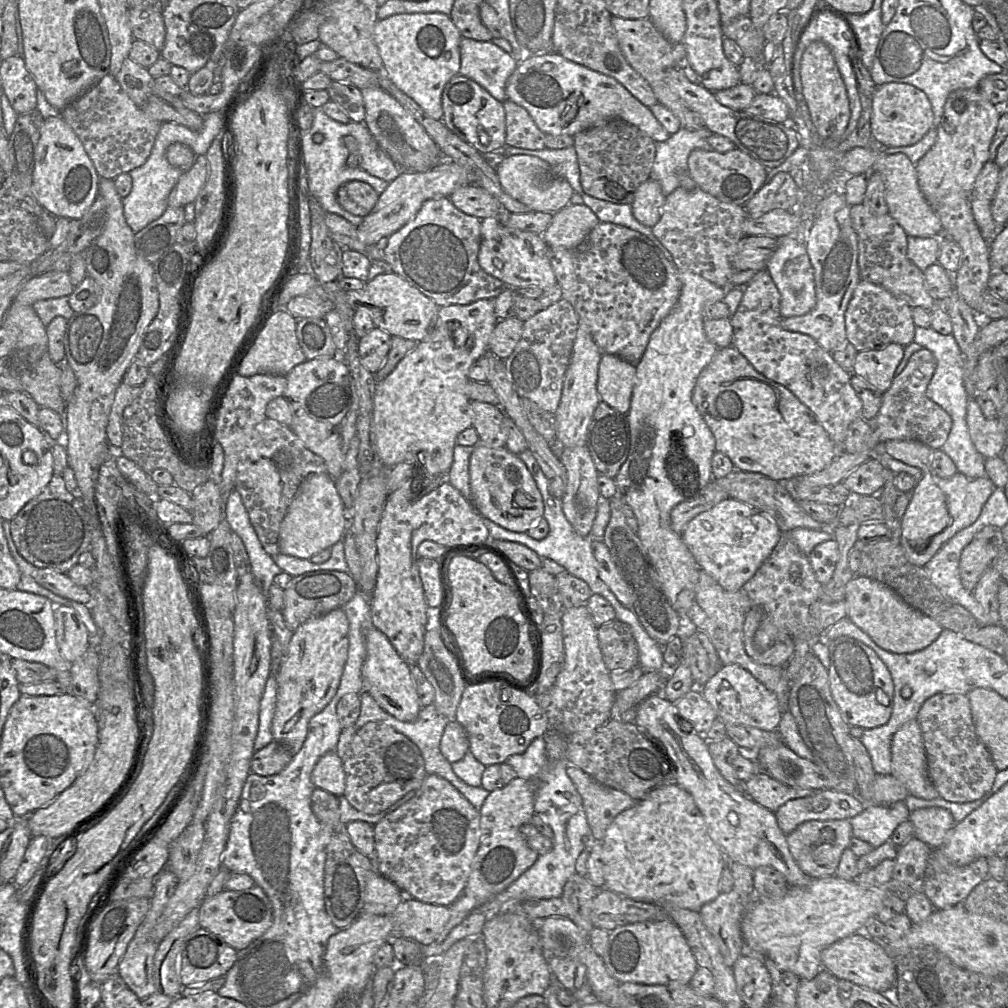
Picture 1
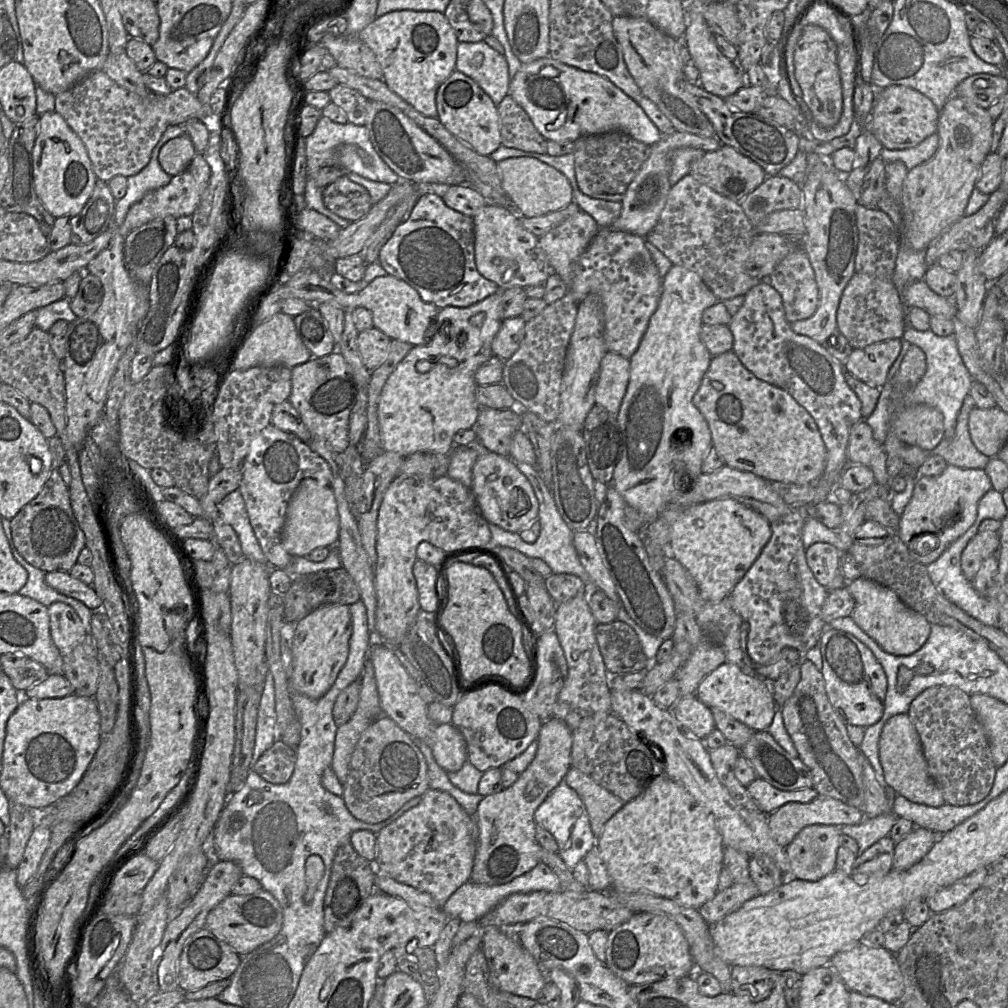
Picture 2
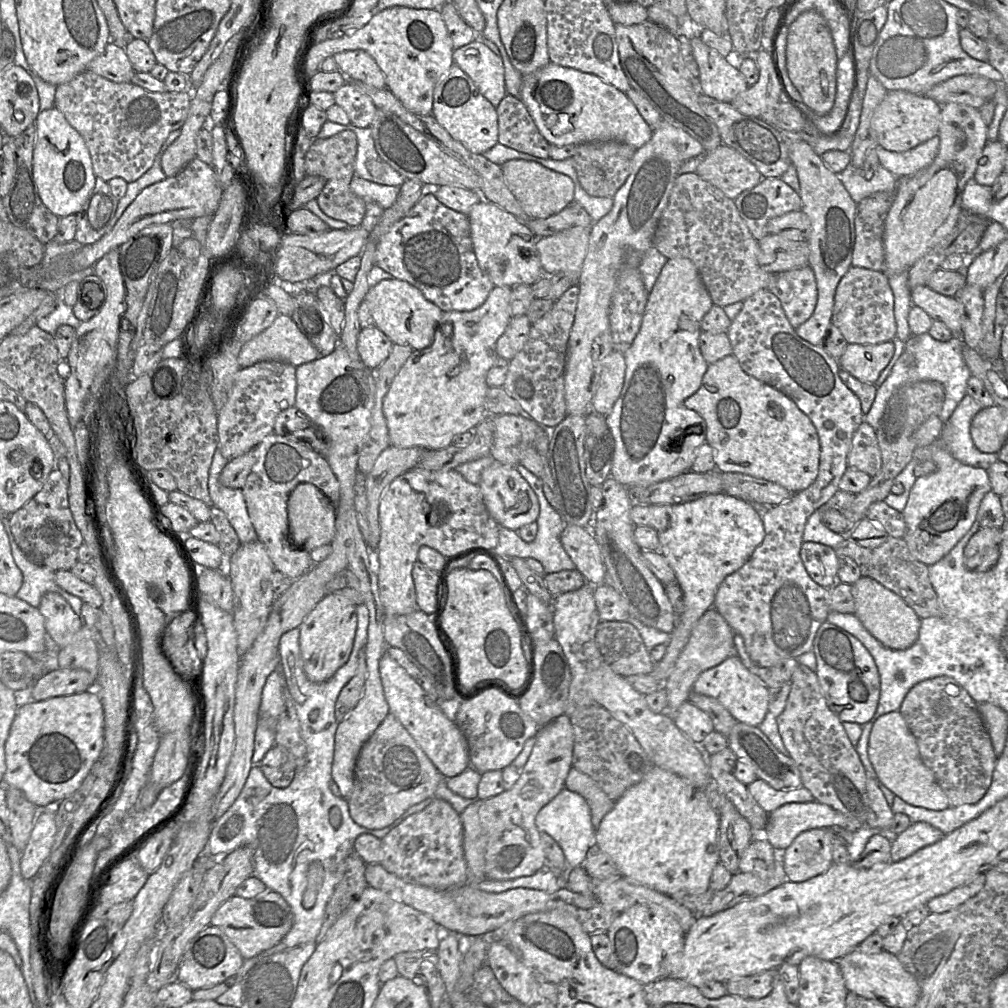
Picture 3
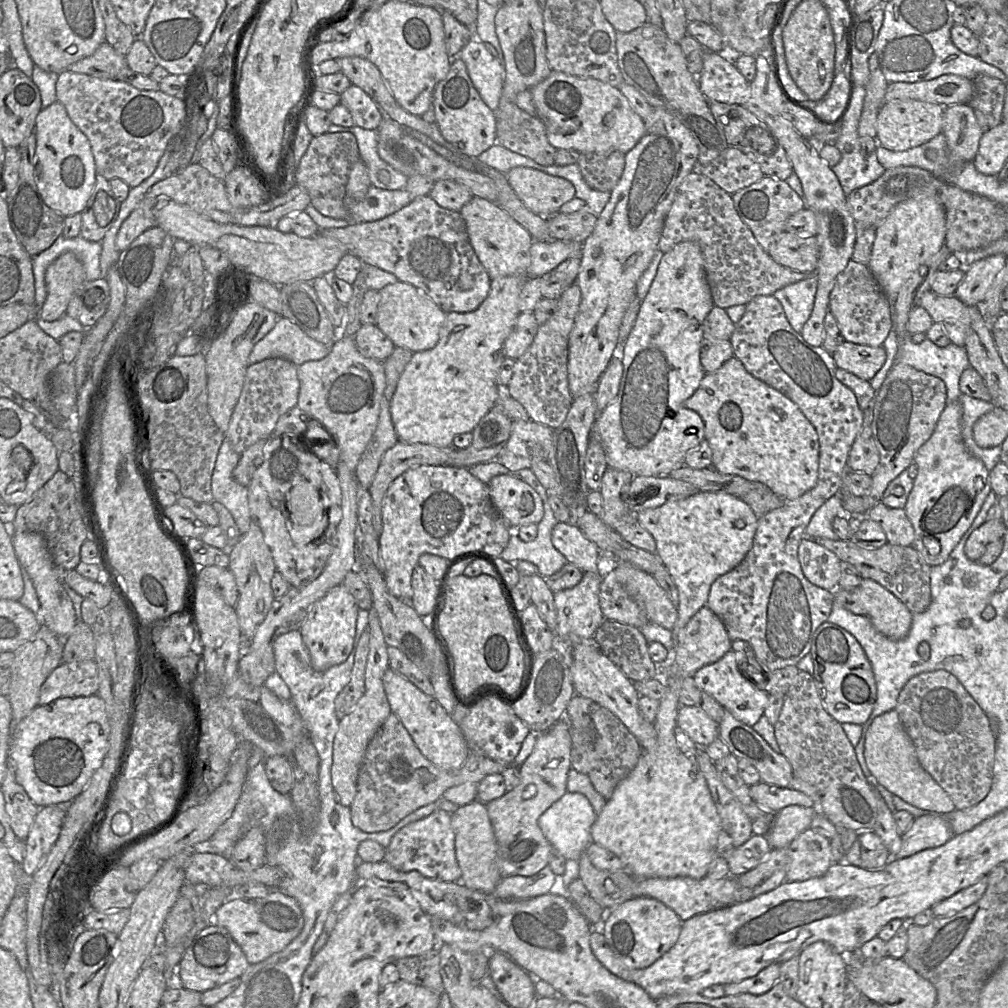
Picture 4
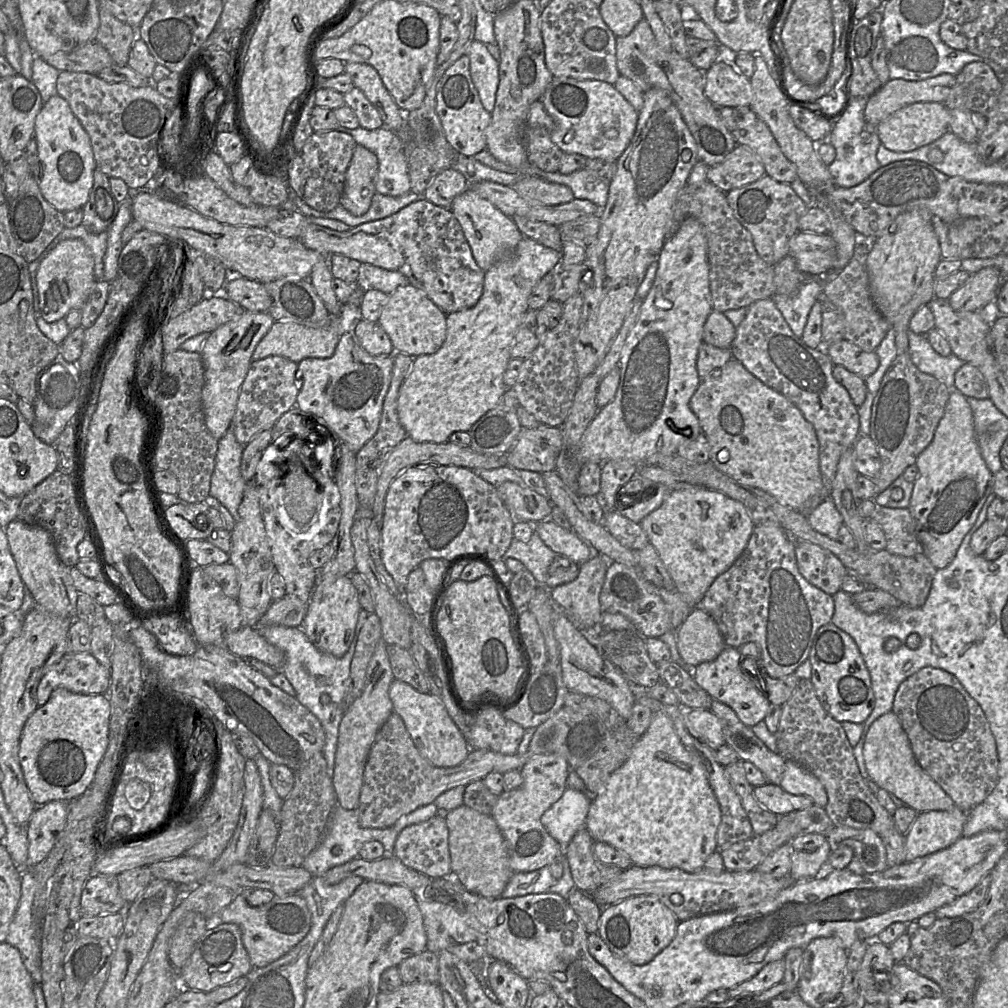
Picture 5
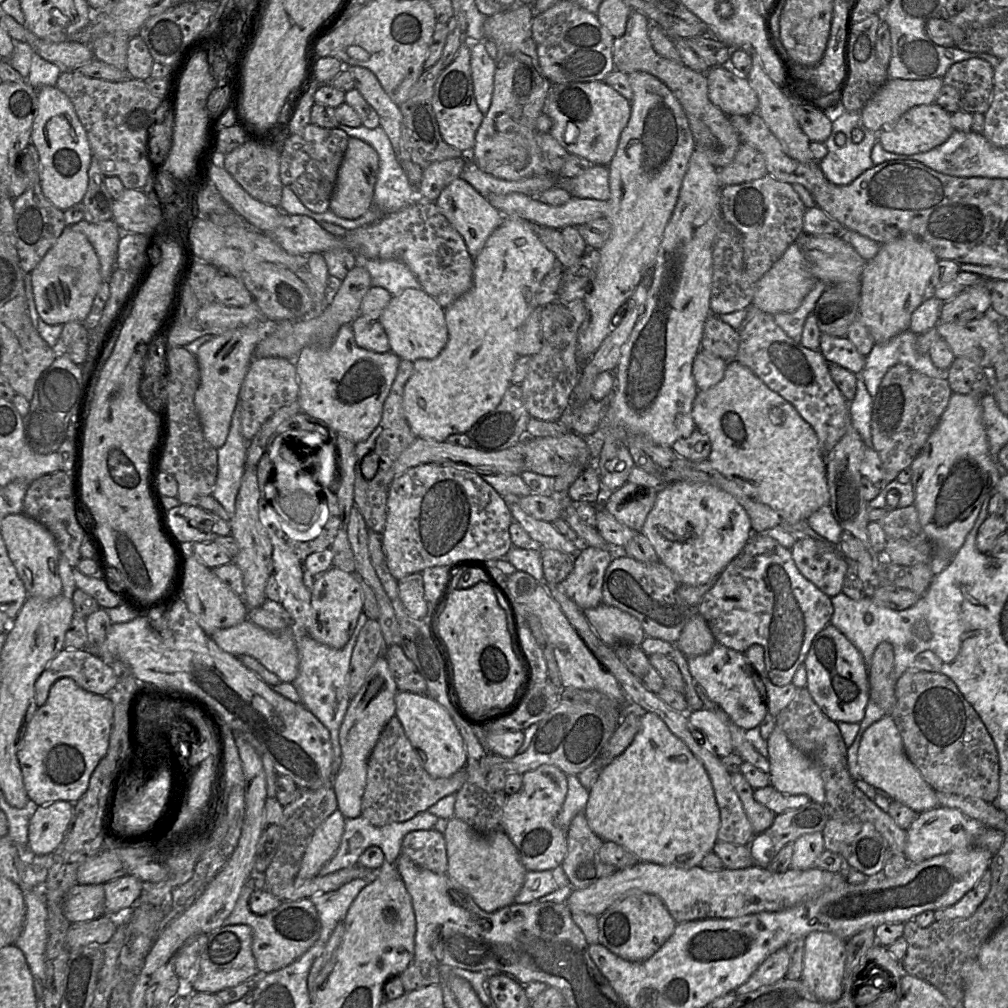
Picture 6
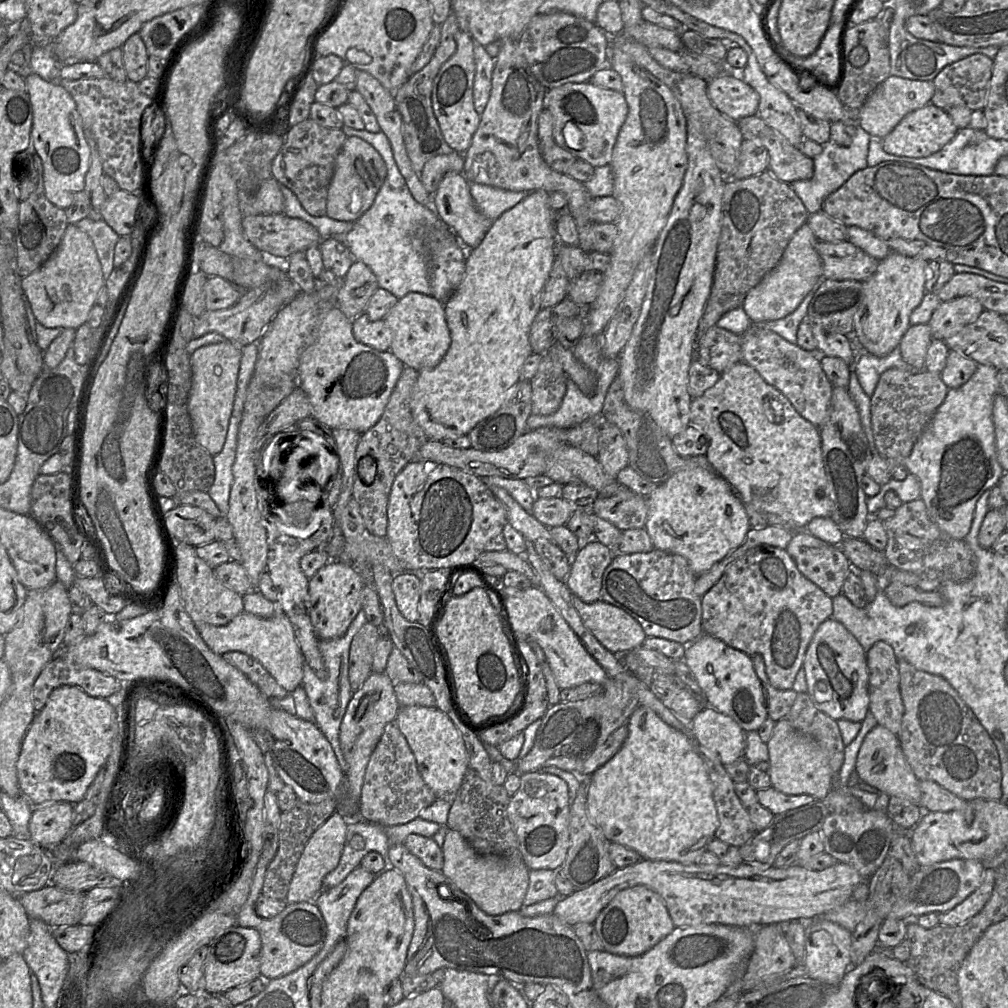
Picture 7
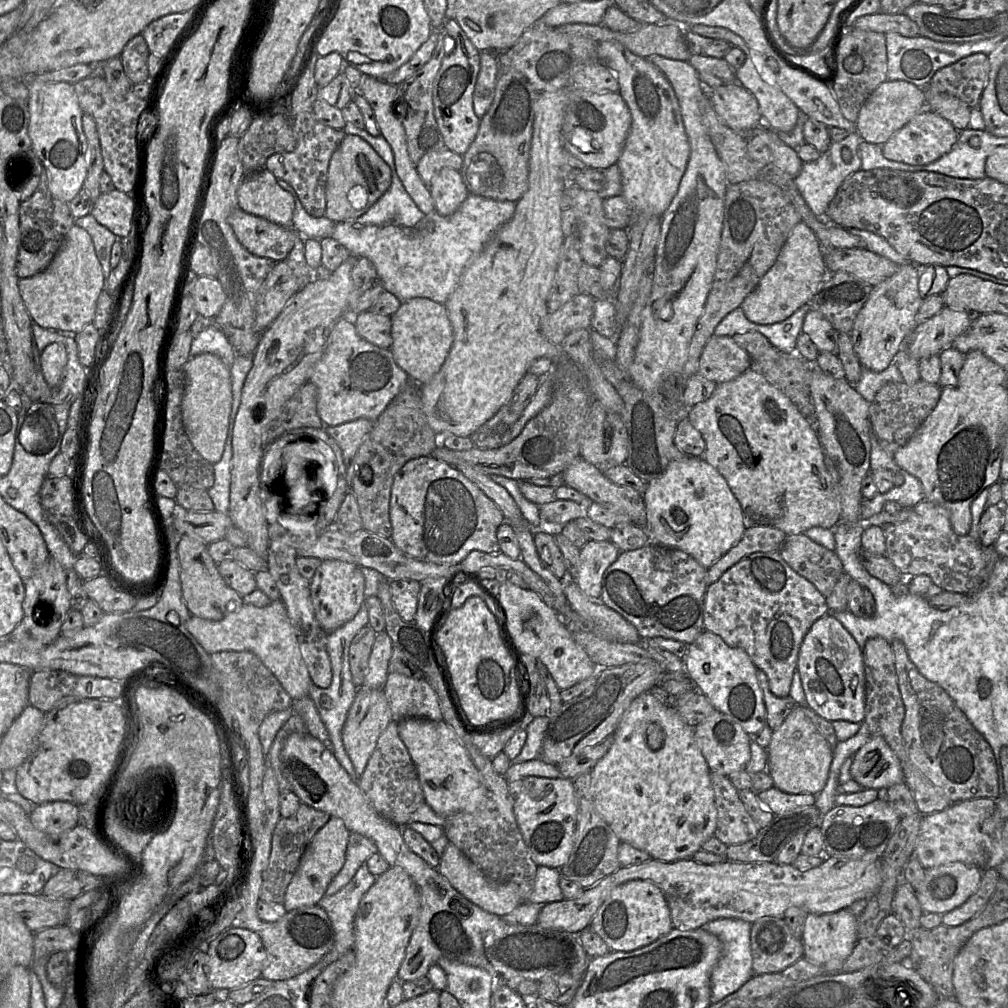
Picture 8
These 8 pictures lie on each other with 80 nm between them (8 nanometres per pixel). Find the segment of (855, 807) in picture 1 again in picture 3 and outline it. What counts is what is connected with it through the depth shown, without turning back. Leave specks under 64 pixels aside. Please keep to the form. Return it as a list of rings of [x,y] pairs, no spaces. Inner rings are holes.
[[[816,800],[808,803],[791,802],[769,813],[763,836],[781,853],[802,832],[832,826],[855,832],[863,824]]]

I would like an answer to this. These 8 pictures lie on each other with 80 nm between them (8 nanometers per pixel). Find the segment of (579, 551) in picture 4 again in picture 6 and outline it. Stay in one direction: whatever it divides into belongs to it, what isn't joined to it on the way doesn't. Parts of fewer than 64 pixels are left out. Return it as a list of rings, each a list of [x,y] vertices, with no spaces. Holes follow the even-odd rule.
[[[507,503],[507,506],[513,521],[520,524],[537,546],[555,549],[571,556],[579,552],[582,544],[567,539],[552,523],[530,516],[517,503]]]

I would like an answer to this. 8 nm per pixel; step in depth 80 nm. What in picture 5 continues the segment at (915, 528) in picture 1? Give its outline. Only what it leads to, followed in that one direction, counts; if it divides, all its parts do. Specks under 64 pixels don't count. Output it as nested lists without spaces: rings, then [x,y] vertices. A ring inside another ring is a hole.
[[[958,390],[950,393],[933,439],[919,454],[915,465],[917,477],[913,482],[913,491],[907,508],[915,521],[923,553],[936,569],[943,569],[954,559],[963,538],[974,525],[987,497],[993,492],[993,474],[988,469],[976,440],[972,409],[967,397]]]

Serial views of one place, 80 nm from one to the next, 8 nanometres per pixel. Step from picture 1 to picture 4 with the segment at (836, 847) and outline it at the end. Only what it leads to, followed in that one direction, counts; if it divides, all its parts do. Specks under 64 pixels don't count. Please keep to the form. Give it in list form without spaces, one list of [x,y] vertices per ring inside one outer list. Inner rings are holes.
[[[810,828],[791,842],[788,855],[787,881],[821,877],[833,864],[830,840]]]

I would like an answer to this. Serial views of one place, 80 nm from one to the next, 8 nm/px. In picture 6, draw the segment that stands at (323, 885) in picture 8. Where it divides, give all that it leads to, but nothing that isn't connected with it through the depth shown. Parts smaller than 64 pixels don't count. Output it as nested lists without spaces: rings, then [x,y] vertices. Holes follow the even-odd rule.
[[[337,809],[315,830],[303,855],[297,878],[309,879],[317,876],[336,854],[344,832],[344,820]]]

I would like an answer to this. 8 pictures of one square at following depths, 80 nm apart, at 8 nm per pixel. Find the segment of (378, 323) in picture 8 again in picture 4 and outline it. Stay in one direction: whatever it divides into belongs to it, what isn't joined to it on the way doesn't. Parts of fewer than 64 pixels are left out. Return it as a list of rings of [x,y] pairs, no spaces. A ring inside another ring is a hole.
[[[362,324],[354,340],[363,356],[380,362],[384,362],[395,348],[393,342],[375,324]]]

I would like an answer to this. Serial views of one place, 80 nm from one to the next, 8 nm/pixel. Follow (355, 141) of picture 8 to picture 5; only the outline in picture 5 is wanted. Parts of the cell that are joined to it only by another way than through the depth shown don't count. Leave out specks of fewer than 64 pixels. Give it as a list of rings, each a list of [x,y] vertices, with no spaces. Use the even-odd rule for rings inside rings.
[[[357,144],[346,172],[345,186],[339,205],[355,216],[365,214],[372,201],[378,172],[376,155]]]

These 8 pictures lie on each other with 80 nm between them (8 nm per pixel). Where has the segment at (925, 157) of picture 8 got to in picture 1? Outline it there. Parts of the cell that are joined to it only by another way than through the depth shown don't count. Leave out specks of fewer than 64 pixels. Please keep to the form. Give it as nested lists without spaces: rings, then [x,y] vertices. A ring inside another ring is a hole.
[[[890,82],[877,86],[872,95],[871,134],[882,147],[911,146],[919,142],[933,127],[934,114],[927,95],[919,88]]]

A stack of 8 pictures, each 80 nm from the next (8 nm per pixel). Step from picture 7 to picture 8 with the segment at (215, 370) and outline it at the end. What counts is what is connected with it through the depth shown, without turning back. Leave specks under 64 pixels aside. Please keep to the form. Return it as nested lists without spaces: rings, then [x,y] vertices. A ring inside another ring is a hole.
[[[203,353],[190,357],[183,367],[185,389],[182,398],[182,420],[186,434],[197,452],[211,464],[224,452],[232,409],[231,372],[220,357]]]

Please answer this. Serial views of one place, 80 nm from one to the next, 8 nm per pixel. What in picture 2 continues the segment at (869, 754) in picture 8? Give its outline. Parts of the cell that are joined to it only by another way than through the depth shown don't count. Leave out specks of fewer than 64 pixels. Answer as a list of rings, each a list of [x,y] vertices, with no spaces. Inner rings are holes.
[[[896,714],[886,721],[879,740],[879,759],[885,783],[898,795],[930,807],[940,807],[946,803],[942,791],[930,776],[920,736],[908,714]]]

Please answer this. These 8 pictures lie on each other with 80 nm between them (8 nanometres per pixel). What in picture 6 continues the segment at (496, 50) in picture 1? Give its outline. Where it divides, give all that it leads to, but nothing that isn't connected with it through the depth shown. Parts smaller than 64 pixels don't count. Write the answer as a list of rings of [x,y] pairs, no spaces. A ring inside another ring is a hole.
[[[467,38],[466,43],[470,47],[471,76],[476,103],[485,115],[492,102],[496,62],[480,41]]]

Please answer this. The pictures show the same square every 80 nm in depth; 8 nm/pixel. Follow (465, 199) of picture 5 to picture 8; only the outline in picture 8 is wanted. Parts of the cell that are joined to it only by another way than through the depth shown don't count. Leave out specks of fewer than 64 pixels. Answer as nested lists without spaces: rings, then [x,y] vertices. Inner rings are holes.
[[[442,168],[429,186],[435,211],[442,216],[453,214],[468,197],[461,173],[452,168]]]

